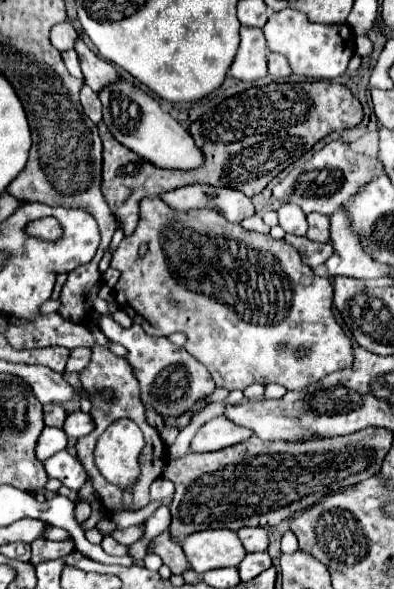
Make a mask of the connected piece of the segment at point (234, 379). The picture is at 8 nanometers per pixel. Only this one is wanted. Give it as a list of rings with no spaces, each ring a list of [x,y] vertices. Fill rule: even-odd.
[[[159,197],[155,199],[143,199],[141,201],[141,217],[139,217],[139,225],[137,229],[133,231],[133,235],[127,235],[121,245],[117,247],[117,251],[113,253],[113,259],[111,259],[111,267],[119,269],[121,271],[121,279],[119,283],[115,285],[115,301],[119,303],[119,307],[129,313],[129,317],[139,323],[147,335],[161,335],[161,337],[167,337],[171,333],[177,333],[177,331],[185,331],[187,333],[187,343],[185,343],[185,349],[199,361],[203,363],[211,377],[215,379],[217,387],[225,387],[225,389],[245,389],[249,387],[253,381],[257,383],[279,383],[283,385],[285,389],[303,389],[307,387],[309,383],[315,383],[319,381],[323,375],[327,373],[333,373],[333,371],[339,371],[339,369],[345,369],[345,367],[351,367],[353,363],[353,353],[351,353],[351,341],[347,339],[347,335],[343,333],[341,325],[337,325],[333,313],[331,313],[331,299],[333,299],[333,285],[327,277],[319,277],[309,265],[303,263],[299,251],[285,243],[285,241],[275,241],[271,235],[261,235],[261,233],[253,233],[253,231],[247,231],[243,229],[241,225],[237,223],[229,223],[223,215],[219,215],[217,211],[207,211],[207,209],[199,209],[199,211],[173,211],[171,207],[167,207]],[[141,243],[147,243],[147,253],[145,257],[139,257],[137,251],[139,251],[139,245]],[[297,347],[307,347],[309,349],[309,355],[305,359],[295,359],[295,349]]]

